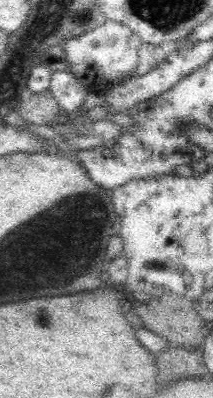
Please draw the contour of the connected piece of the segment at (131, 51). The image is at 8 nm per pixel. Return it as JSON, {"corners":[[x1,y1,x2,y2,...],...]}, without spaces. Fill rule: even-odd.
{"corners":[[106,20,105,23,78,38,64,39,62,48,66,51,66,58,72,73,89,90,90,93,102,93,111,79,122,78,130,74,138,64,139,48,143,40,128,26]]}

